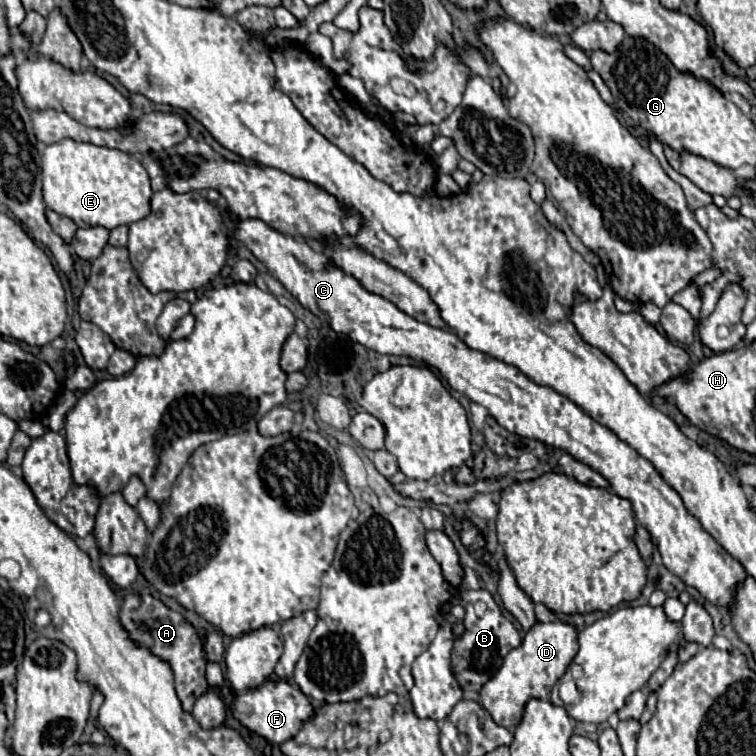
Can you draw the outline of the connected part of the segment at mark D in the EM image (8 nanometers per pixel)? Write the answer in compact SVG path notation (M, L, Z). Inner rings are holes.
M564 621L534 623L532 629L524 635L524 643L504 657L500 671L480 689L480 705L492 715L498 725L514 731L514 725L522 721L522 705L526 705L530 697L550 699L550 689L564 675L576 651L578 633L574 625Z

